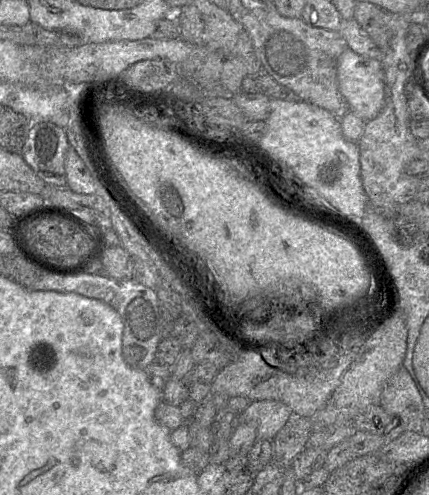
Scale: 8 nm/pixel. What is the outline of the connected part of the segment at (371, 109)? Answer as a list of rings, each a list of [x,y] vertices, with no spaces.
[[[347,48],[337,60],[337,81],[347,109],[364,121],[374,119],[385,98],[384,72],[379,59],[372,59]]]

